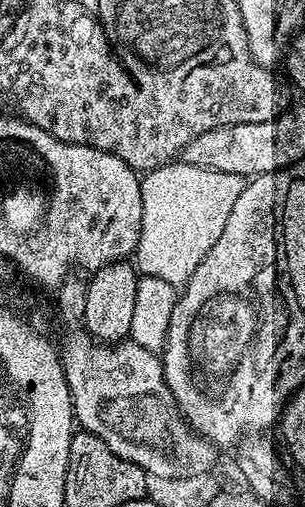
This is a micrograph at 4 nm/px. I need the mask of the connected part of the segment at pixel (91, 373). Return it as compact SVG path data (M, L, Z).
M74 329L74 334L69 334L65 339L59 342L59 353L61 356L61 367L65 373L65 379L69 385L71 392L71 400L73 401L73 417L76 425L82 430L91 432L95 436L99 436L99 440L103 440L103 444L107 444L107 448L111 448L111 452L115 452L115 456L123 456L123 460L127 460L131 464L139 464L139 468L143 468L146 474L154 474L163 477L187 477L198 475L199 472L206 472L211 469L215 463L215 447L212 442L201 437L196 430L192 429L189 423L183 417L177 401L173 399L171 388L165 379L165 373L161 367L160 357L156 353L147 351L146 348L140 347L139 344L130 340L122 340L112 344L102 344L89 337L84 329Z

